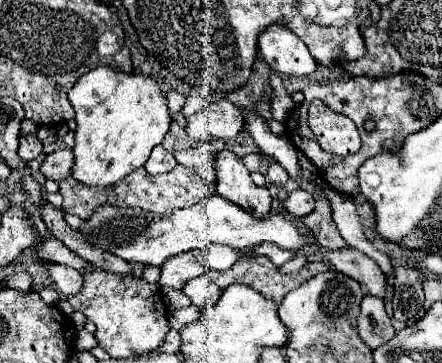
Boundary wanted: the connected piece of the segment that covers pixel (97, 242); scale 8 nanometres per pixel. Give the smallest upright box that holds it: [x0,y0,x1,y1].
[82,195,312,267]

